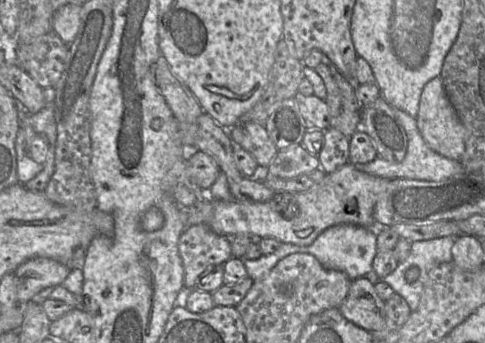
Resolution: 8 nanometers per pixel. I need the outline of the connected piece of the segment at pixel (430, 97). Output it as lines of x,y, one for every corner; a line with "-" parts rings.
439,76
431,79
424,86
415,118
417,128
430,149
452,160
462,159
465,153
466,129
449,101

